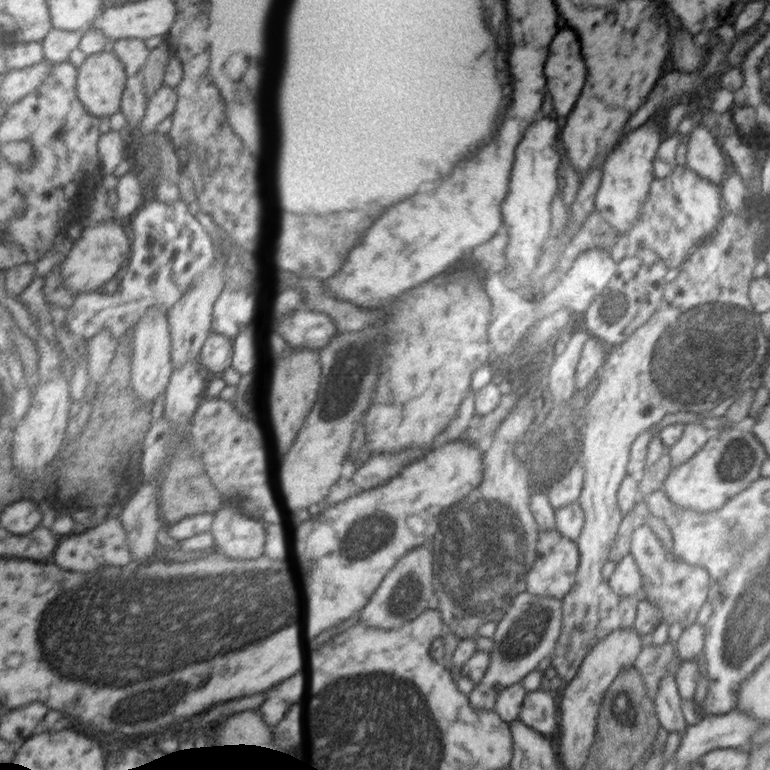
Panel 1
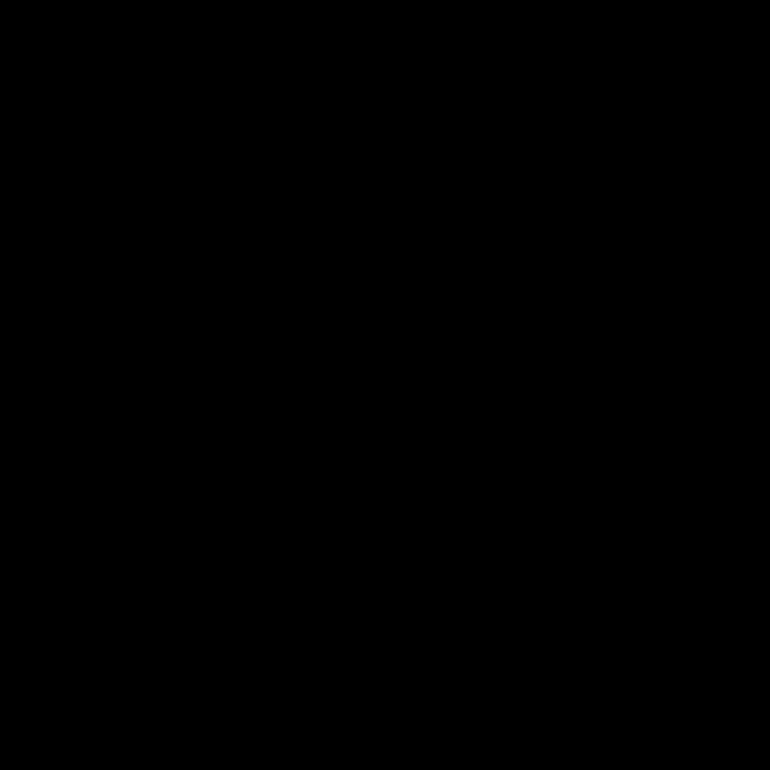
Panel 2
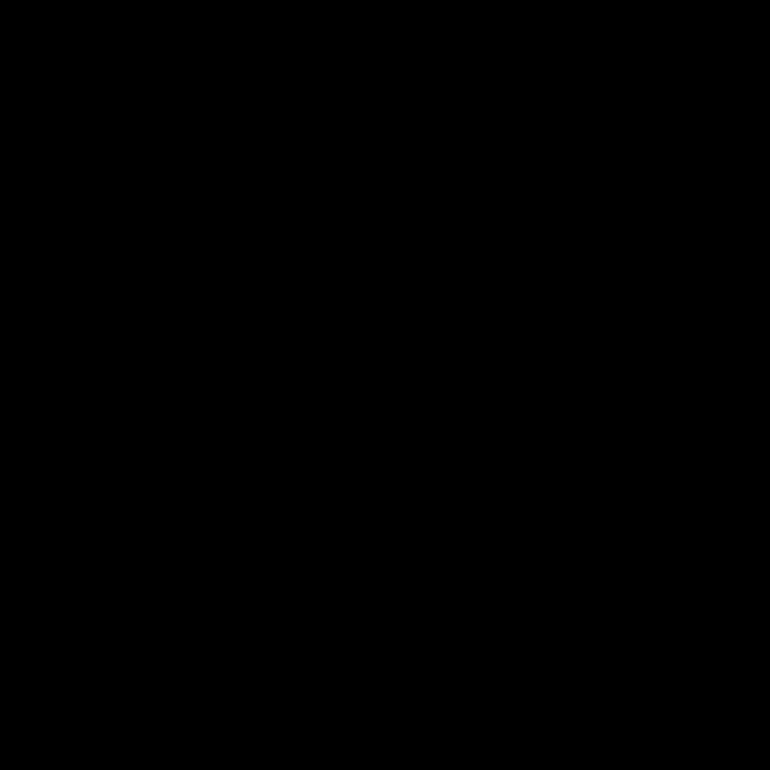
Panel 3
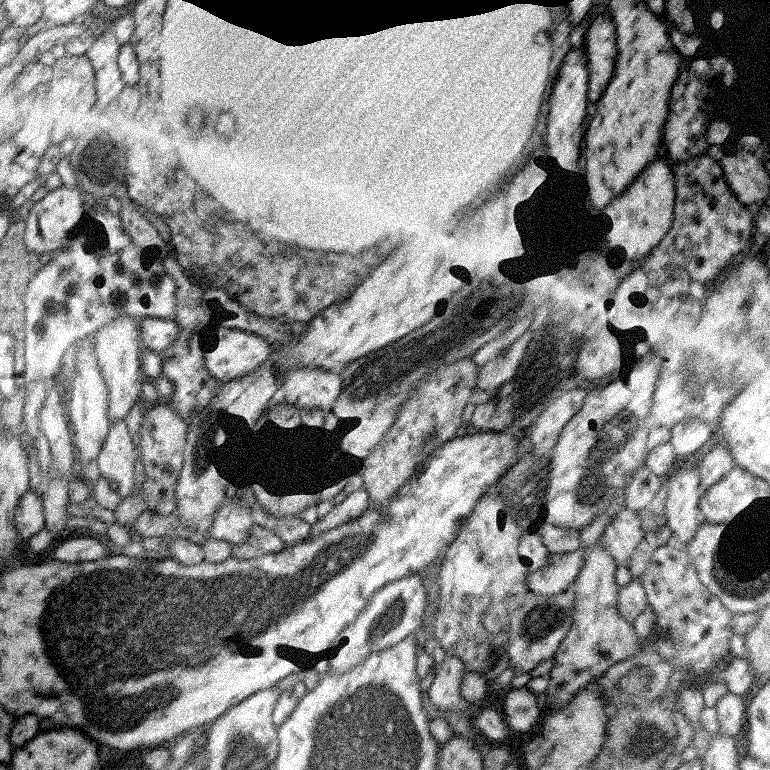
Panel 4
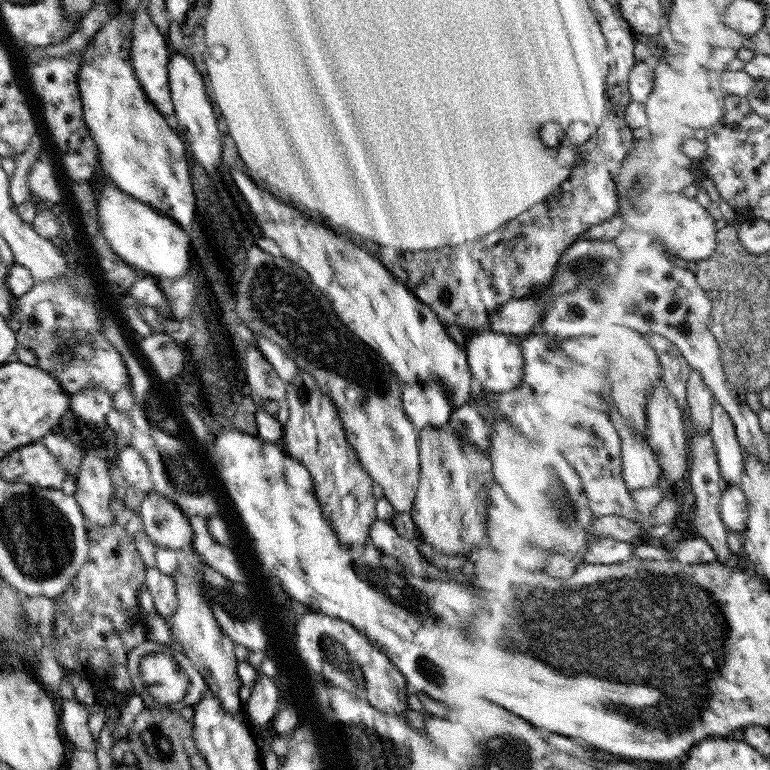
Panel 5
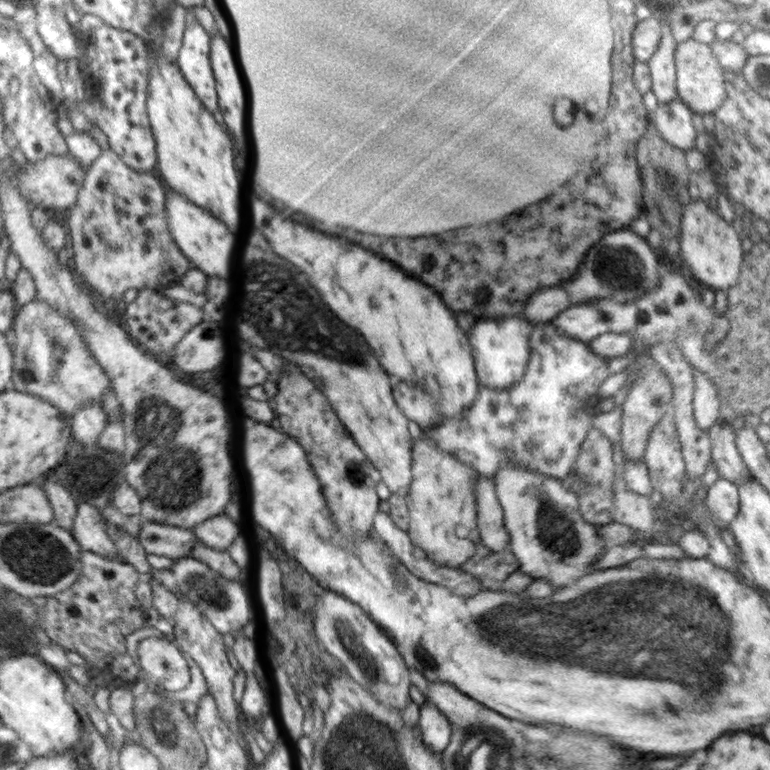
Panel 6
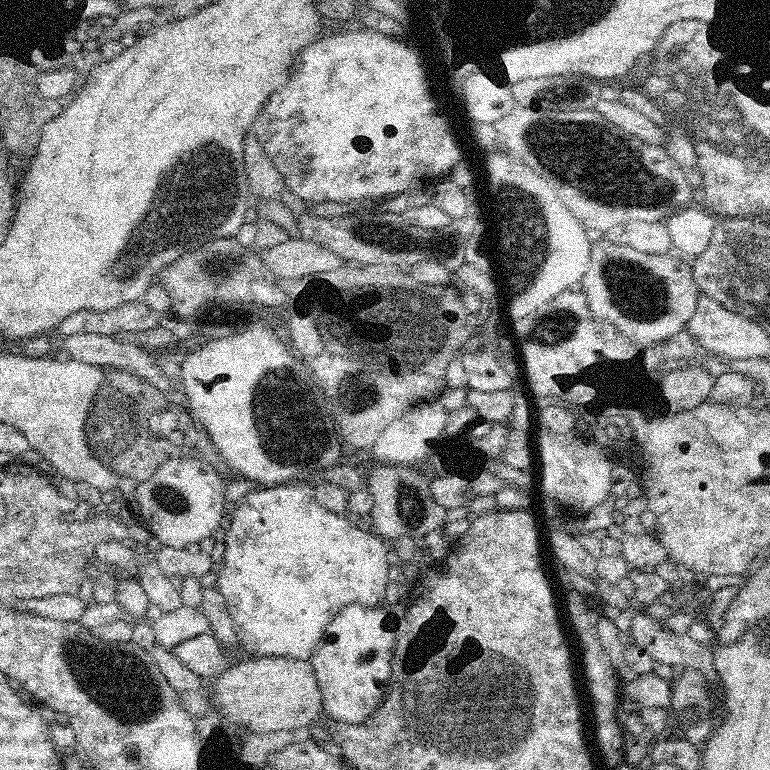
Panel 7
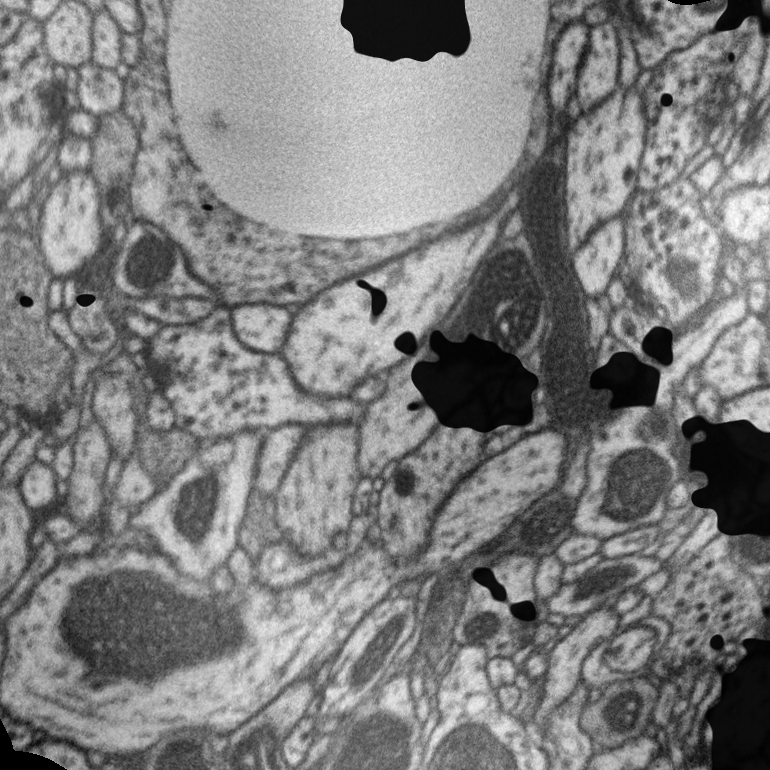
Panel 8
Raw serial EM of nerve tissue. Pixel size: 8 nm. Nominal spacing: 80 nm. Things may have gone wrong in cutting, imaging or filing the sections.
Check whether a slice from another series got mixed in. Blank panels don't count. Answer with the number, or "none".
7

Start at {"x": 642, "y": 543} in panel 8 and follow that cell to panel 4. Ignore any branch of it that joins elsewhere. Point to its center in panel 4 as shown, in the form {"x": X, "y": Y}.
{"x": 624, "y": 529}

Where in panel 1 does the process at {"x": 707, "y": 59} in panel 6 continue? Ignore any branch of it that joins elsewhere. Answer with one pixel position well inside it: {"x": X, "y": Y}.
{"x": 100, "y": 81}

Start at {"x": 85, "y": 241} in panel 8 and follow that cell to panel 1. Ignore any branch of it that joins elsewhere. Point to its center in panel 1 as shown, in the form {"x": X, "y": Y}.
{"x": 101, "y": 252}

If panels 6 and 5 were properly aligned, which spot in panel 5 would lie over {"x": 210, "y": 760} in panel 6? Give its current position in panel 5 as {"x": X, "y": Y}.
{"x": 212, "y": 769}

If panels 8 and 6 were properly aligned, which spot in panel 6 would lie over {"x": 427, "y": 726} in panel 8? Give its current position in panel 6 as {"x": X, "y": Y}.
{"x": 315, "y": 755}

